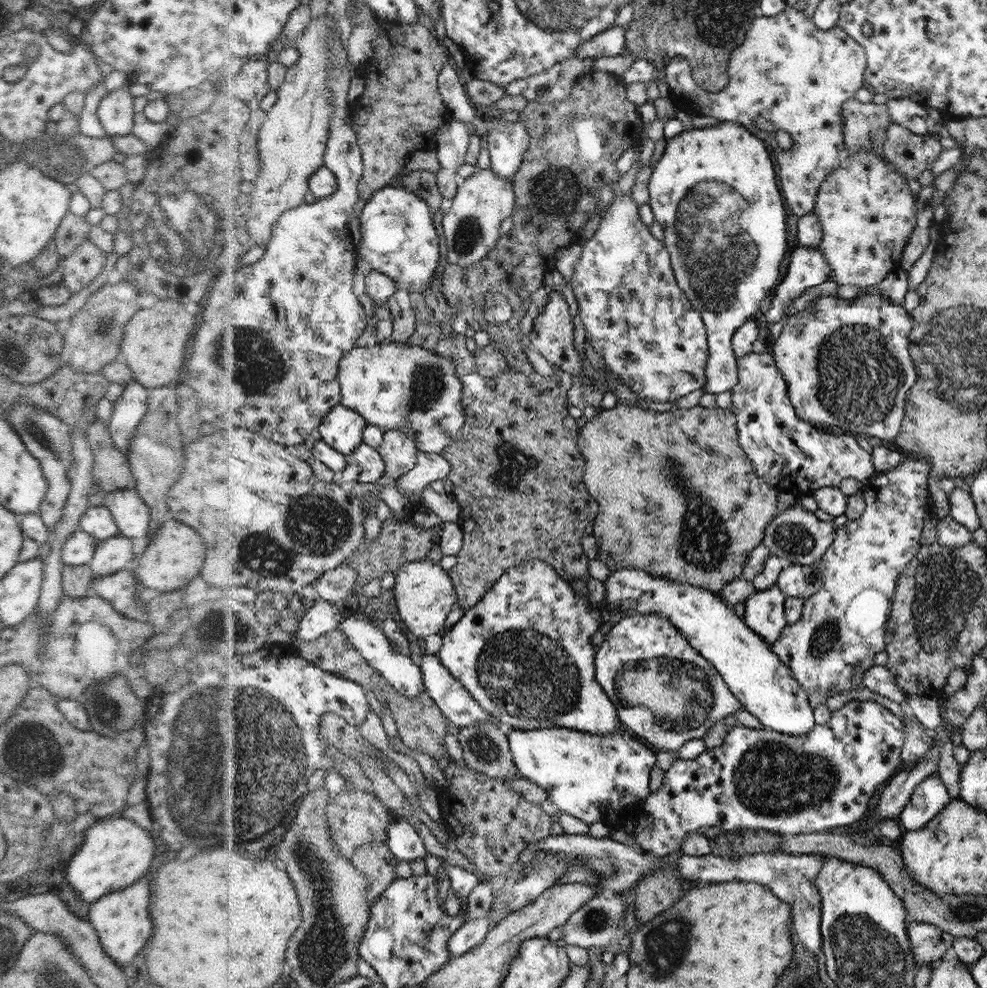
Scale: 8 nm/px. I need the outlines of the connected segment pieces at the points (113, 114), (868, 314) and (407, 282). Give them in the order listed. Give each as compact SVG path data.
M114 90L106 93L97 111L107 136L120 136L131 132L135 113L130 92Z
M884 295L851 300L824 296L812 301L806 310L786 318L782 333L775 338L772 355L787 379L790 400L799 417L820 429L836 425L857 436L894 440L903 428L910 388L915 388L918 382L918 372L908 354L912 321L902 306L892 304Z
M388 186L378 190L360 216L363 237L358 247L360 258L368 260L374 271L391 277L398 289L424 293L435 280L442 260L442 238L433 213L427 199L405 187Z

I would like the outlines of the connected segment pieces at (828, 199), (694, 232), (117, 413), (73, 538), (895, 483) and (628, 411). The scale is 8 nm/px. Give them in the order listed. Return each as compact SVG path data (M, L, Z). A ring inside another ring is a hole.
M864 149L860 153L844 153L840 164L832 169L831 176L823 182L813 212L823 224L823 240L818 248L823 251L833 271L830 281L840 286L869 287L883 282L892 271L901 269L902 248L916 226L916 200L906 182L906 175L898 169L892 169L883 153Z
M722 121L712 127L682 131L673 138L667 139L662 157L658 160L654 172L651 174L648 204L654 214L654 220L657 220L664 229L663 241L670 251L671 268L674 271L675 279L678 280L679 287L683 289L687 298L694 304L695 311L698 311L703 317L703 322L708 330L710 356L708 357L707 385L705 386L705 392L708 394L722 394L739 384L738 357L735 355L734 346L732 346L735 333L746 320L750 320L750 316L754 312L758 312L760 302L766 298L768 290L772 286L776 286L778 276L780 276L778 268L780 268L780 262L784 260L784 254L786 254L786 228L784 228L786 214L784 214L784 202L780 196L780 188L776 184L776 173L774 162L772 162L770 154L766 152L766 146L762 144L759 136L752 134L746 127L735 121Z
M133 379L124 385L122 395L114 402L113 414L108 423L114 446L128 455L128 446L134 432L147 414L149 390Z
M78 528L62 546L62 563L66 566L80 566L92 561L98 541L88 532Z
M904 453L906 458L900 466L884 473L869 477L860 488L865 509L856 520L849 519L836 531L835 542L827 553L818 560L822 574L822 587L804 601L800 619L787 623L779 640L771 644L772 650L789 667L808 693L832 687L834 694L854 693L864 682L868 669L874 665L877 652L886 649L885 629L891 616L894 586L911 560L918 556L920 550L920 532L928 516L928 476L930 466L912 453Z
M618 402L610 410L600 408L598 414L588 420L580 430L579 446L587 461L586 485L600 504L600 512L593 521L592 534L596 538L599 549L596 558L605 564L608 573L634 568L668 580L692 580L688 576L698 574L698 576L706 576L708 580L722 580L722 582L687 583L692 586L700 586L704 590L710 590L716 594L724 588L724 585L728 584L728 581L742 577L748 557L751 556L755 547L763 542L767 526L771 524L772 518L777 514L776 502L778 502L779 491L764 482L764 479L755 473L754 463L739 442L738 420L735 419L734 412L729 408L719 408L717 405L712 408L703 408L698 405L689 410L674 407L673 410L667 412L653 412Z

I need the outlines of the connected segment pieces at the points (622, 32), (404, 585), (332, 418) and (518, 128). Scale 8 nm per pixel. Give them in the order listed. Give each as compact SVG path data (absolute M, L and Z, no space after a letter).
M612 26L607 32L592 36L591 40L576 49L576 58L592 58L616 56L626 46L626 29L622 26Z
M429 559L402 565L394 589L403 621L414 635L422 639L444 633L448 616L459 604L459 591L450 571Z
M341 404L328 414L319 430L330 445L344 454L353 455L365 443L364 434L368 425L368 419L359 411Z
M518 120L499 121L492 129L488 130L488 134L483 140L487 142L490 152L490 169L500 177L512 179L521 167L522 161L524 161L524 152L528 150L528 144L530 144L528 127L522 125Z

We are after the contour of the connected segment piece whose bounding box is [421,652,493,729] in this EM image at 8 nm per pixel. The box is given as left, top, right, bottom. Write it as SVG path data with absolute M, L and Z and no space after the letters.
M425 652L421 665L428 692L452 723L463 729L493 719L472 698L464 683L450 672L439 655Z

